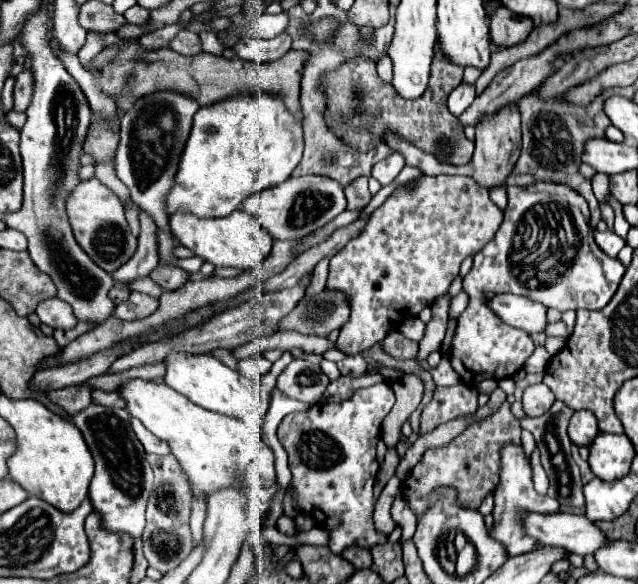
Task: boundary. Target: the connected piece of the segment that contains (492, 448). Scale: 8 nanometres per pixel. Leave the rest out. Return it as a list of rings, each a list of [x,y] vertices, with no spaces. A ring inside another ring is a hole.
[[[503,402],[501,408],[491,414],[489,418],[471,424],[465,432],[461,432],[457,438],[453,438],[447,446],[427,450],[421,458],[421,462],[411,470],[409,478],[403,482],[403,494],[409,502],[409,508],[413,512],[423,512],[435,498],[433,488],[435,486],[453,486],[459,490],[459,504],[465,508],[479,508],[481,500],[495,490],[499,482],[499,448],[505,442],[519,444],[519,418],[511,414],[511,404]]]

